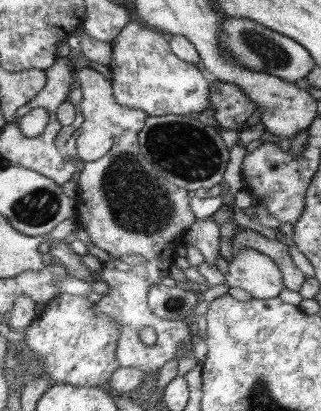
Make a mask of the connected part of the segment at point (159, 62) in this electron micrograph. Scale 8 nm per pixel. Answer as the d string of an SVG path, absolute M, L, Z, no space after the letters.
M133 19L113 42L112 60L108 67L111 70L114 99L119 105L143 110L147 117L209 112L210 90L207 78L204 78L196 65L182 61L170 50L166 34Z

